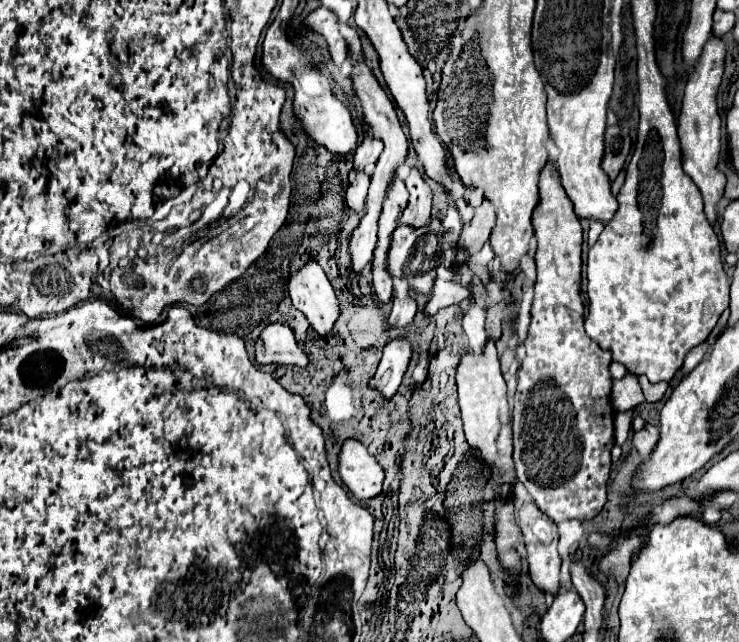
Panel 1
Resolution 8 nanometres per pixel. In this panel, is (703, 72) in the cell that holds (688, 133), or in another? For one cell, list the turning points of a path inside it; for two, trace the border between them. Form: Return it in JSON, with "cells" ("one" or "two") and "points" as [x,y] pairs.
{"cells":"one","points":[[690,108]]}

